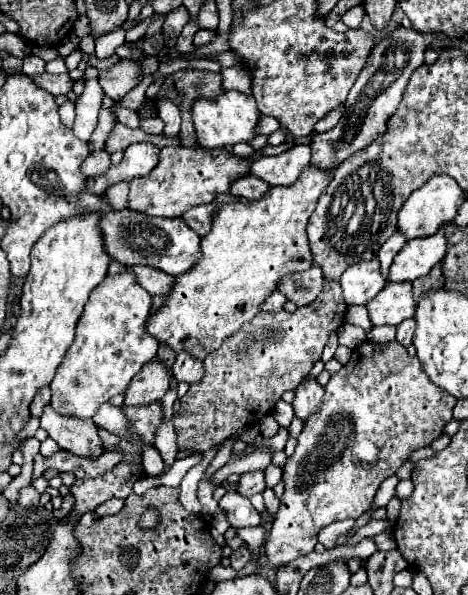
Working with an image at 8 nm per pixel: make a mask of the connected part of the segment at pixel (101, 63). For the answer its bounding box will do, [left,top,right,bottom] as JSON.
[88,54,121,71]

